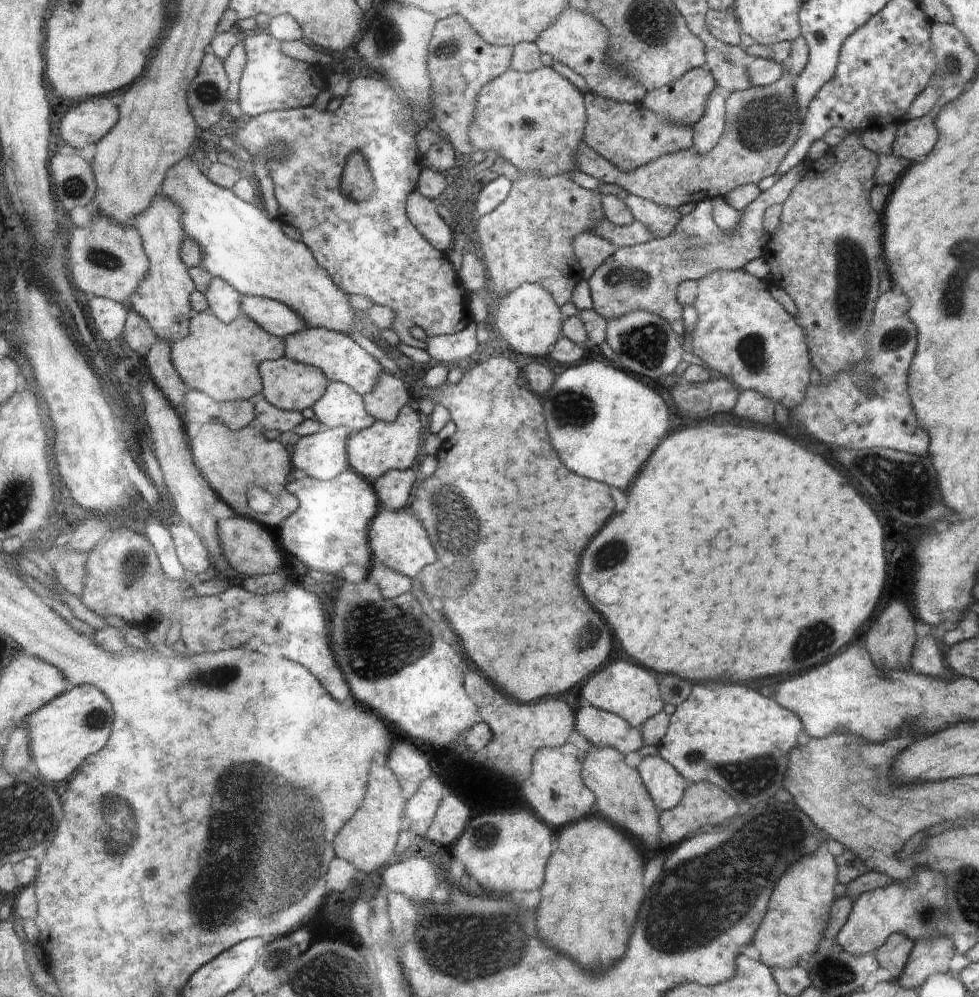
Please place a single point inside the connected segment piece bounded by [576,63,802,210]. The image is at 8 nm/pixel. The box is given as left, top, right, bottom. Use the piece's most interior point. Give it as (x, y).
(762, 124)

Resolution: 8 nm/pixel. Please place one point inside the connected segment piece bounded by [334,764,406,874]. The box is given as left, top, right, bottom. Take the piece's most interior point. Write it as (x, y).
(369, 841)

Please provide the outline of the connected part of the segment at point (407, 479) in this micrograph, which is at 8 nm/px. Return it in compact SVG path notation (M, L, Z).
M390 470L374 480L378 498L382 499L382 506L388 510L404 509L410 498L410 490L416 480L415 470Z

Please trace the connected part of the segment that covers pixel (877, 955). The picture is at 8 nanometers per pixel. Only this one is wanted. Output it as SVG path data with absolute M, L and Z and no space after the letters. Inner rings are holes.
M893 933L889 940L874 950L872 954L878 966L888 970L893 980L896 981L896 978L902 974L902 970L905 970L906 962L914 946L914 942L905 934Z

